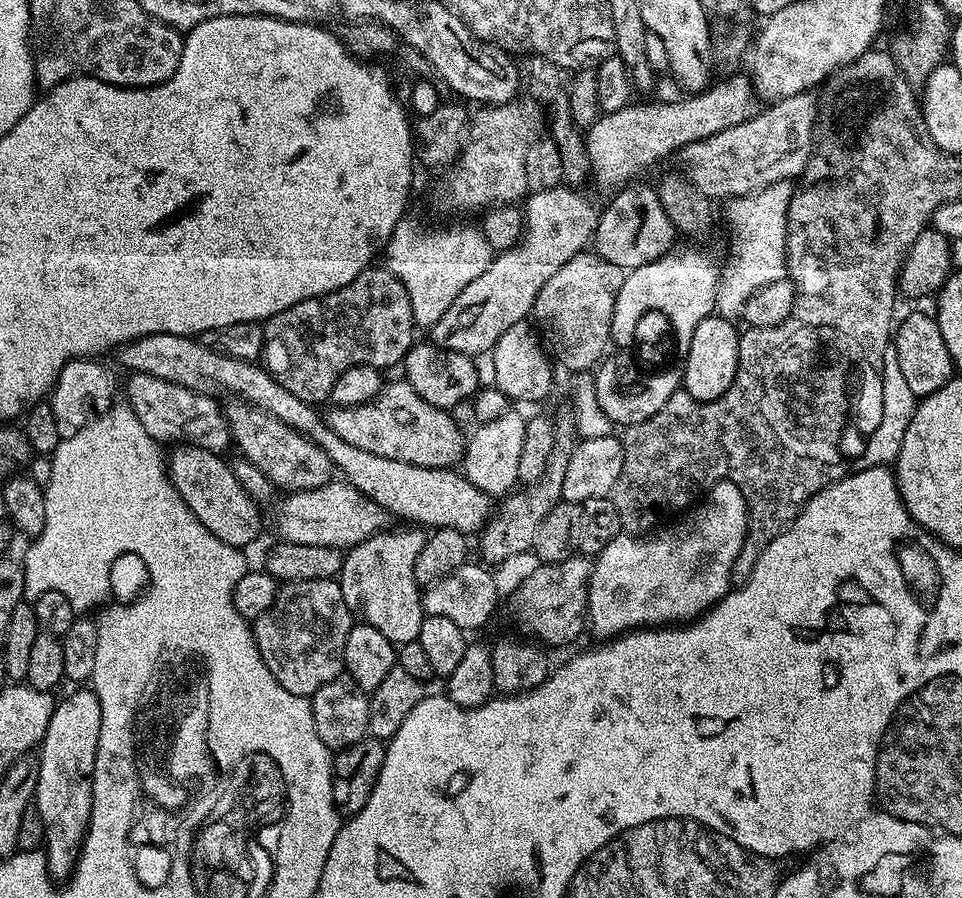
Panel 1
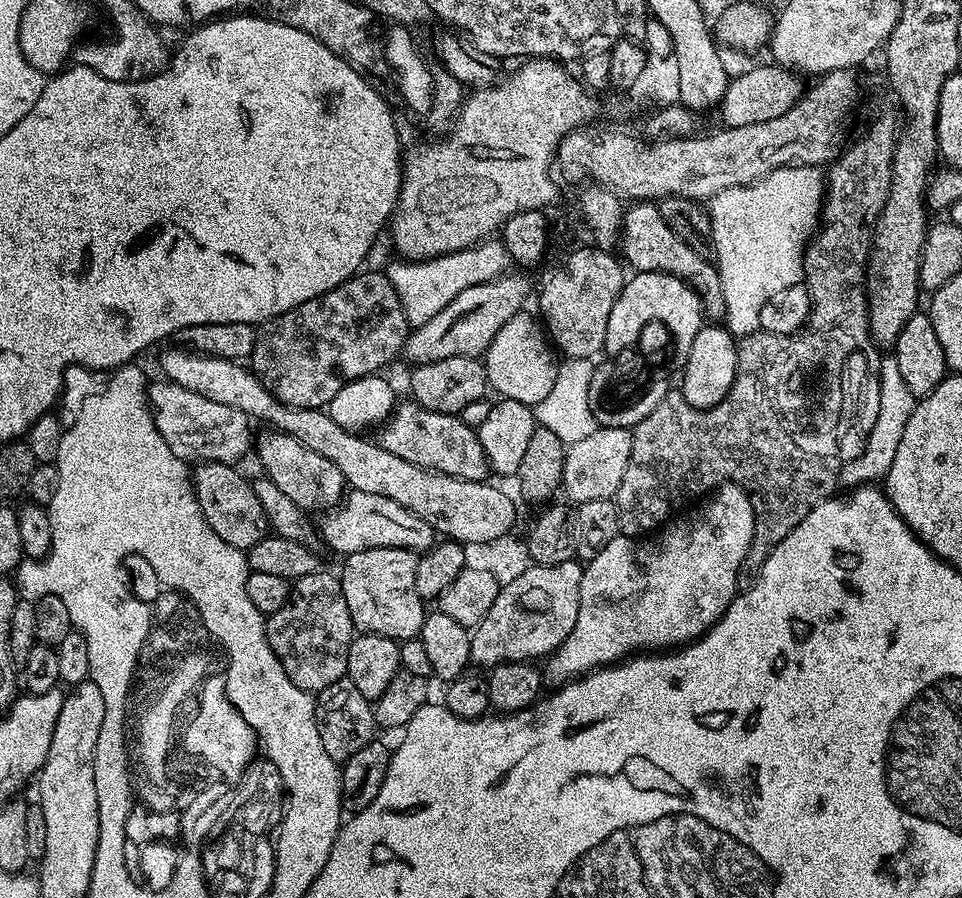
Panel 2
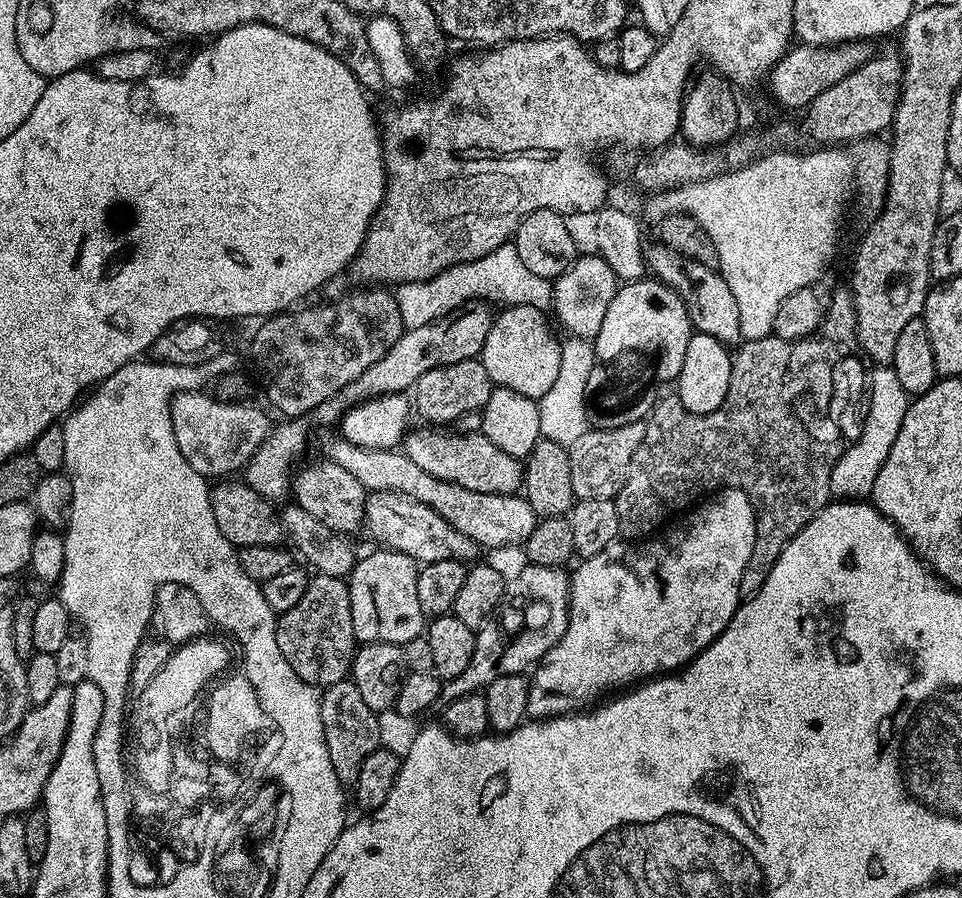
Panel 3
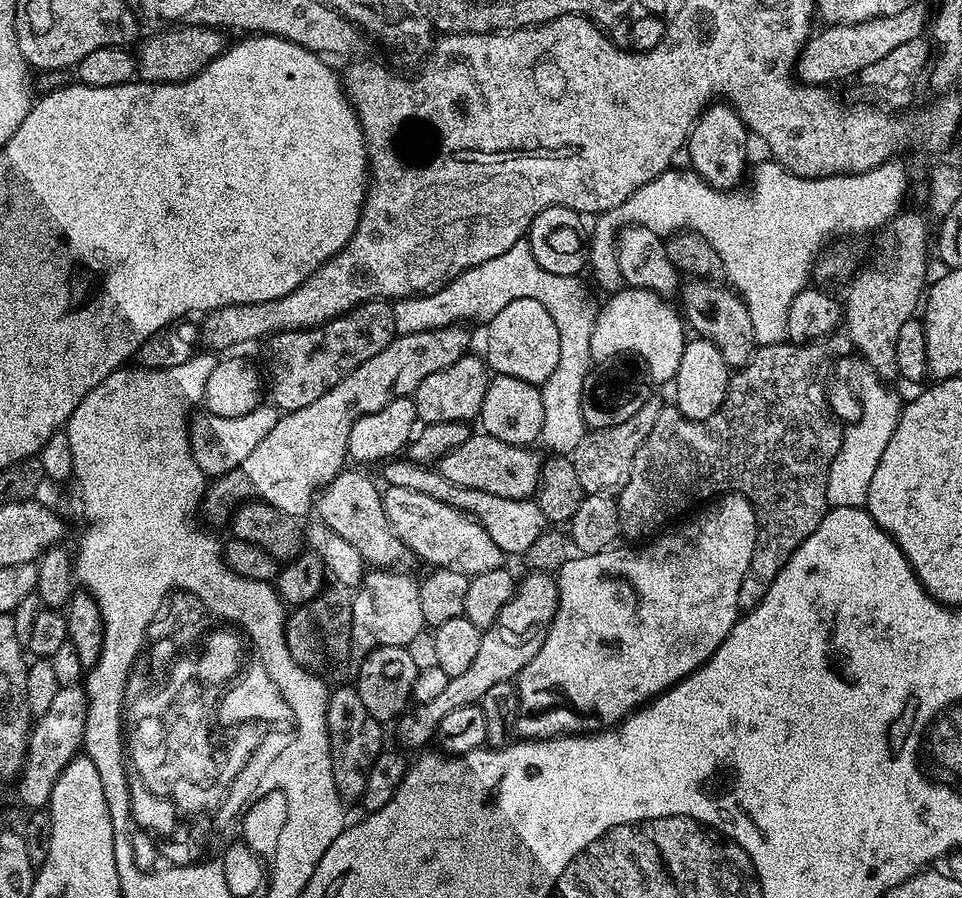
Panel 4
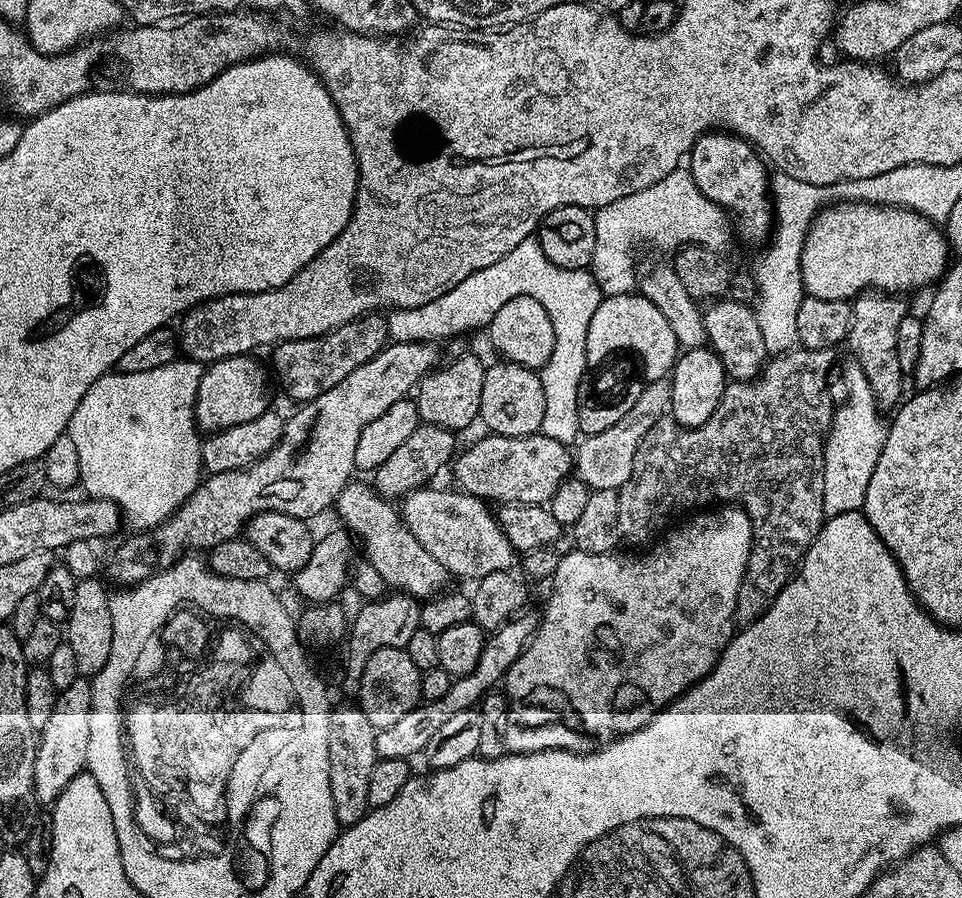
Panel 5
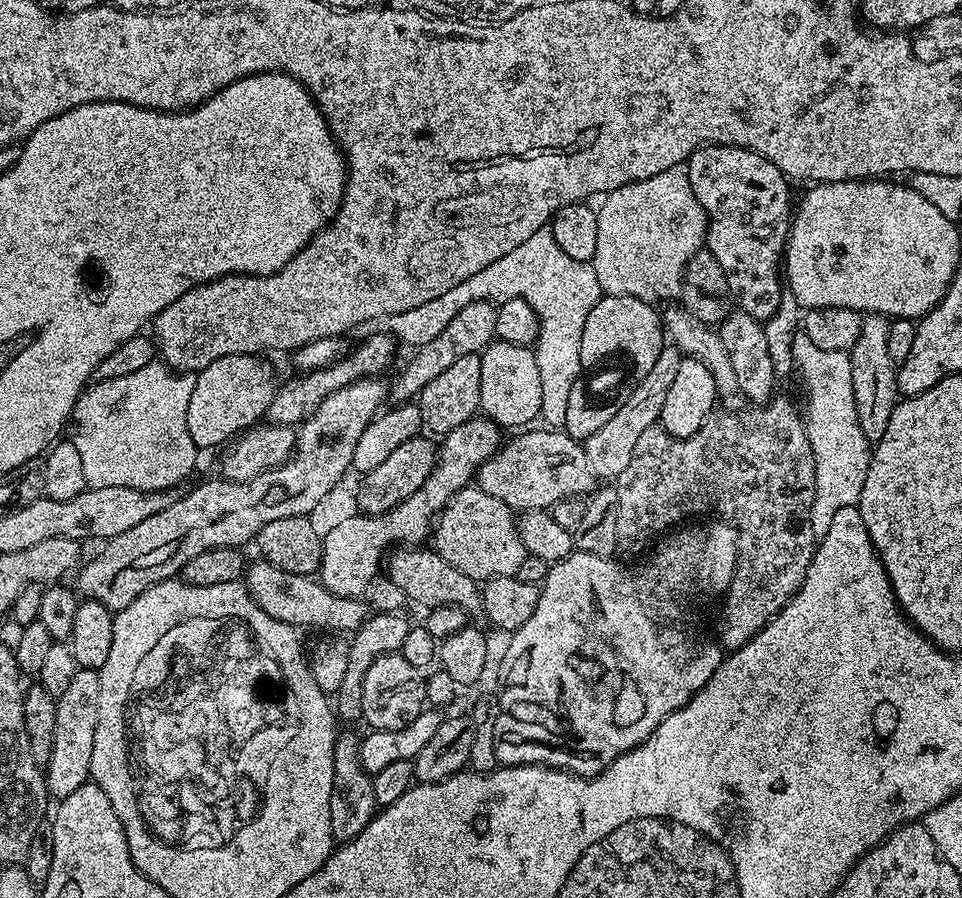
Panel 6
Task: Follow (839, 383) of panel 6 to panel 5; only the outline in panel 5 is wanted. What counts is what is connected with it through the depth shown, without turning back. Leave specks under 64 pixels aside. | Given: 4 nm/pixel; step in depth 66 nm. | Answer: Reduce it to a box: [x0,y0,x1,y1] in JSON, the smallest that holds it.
[822,371,888,517]

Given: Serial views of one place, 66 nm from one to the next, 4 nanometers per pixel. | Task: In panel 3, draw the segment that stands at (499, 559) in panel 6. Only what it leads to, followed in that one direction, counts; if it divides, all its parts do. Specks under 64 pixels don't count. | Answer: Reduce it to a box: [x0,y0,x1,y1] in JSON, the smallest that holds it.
[362,492,478,565]

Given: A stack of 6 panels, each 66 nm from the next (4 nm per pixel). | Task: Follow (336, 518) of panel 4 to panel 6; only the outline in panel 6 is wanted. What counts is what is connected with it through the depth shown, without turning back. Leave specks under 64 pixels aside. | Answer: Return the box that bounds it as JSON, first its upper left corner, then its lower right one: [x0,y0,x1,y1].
[390,546,481,614]

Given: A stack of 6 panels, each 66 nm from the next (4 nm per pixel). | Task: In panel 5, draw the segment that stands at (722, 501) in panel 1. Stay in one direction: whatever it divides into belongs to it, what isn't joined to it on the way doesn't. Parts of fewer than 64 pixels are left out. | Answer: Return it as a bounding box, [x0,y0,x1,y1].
[502,506,752,754]

